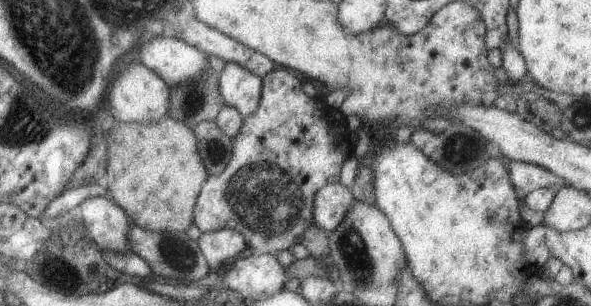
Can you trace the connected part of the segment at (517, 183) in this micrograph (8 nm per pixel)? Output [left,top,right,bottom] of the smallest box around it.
[506,160,567,194]

